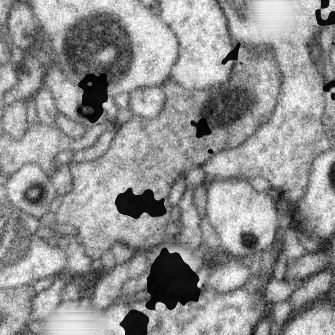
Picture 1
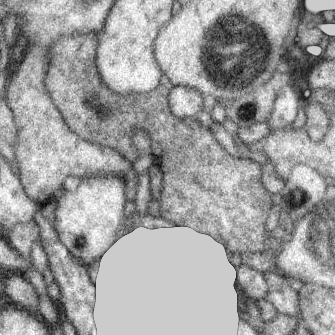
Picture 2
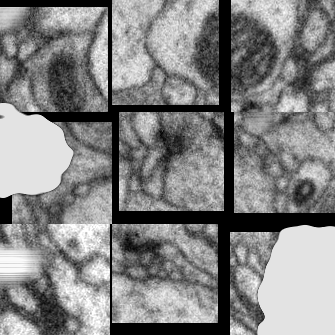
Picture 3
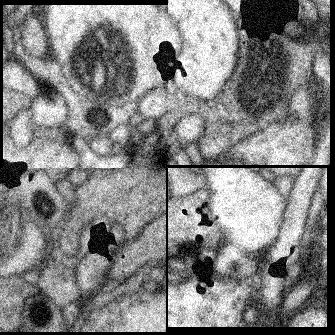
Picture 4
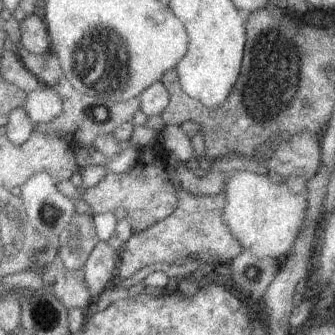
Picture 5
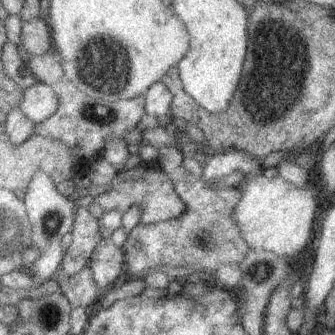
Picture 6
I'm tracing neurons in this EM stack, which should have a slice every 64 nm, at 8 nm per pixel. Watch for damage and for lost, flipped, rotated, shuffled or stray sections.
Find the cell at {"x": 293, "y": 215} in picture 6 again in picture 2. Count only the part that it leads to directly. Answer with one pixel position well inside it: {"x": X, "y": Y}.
{"x": 86, "y": 220}

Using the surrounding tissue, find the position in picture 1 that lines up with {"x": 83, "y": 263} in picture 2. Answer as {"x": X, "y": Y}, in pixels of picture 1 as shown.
{"x": 251, "y": 263}

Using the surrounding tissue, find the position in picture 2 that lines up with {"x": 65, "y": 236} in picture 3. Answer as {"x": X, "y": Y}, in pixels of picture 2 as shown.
{"x": 68, "y": 237}

